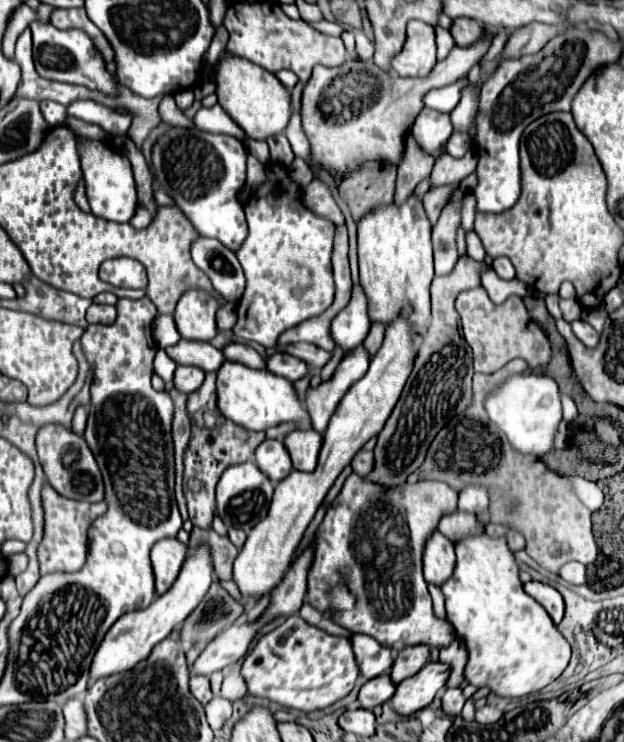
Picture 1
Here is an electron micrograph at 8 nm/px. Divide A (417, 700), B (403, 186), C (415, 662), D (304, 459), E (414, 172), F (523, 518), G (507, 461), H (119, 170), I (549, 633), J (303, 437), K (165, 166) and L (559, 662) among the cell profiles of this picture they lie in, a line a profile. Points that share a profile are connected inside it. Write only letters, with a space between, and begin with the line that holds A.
A
B E
C
D J
F G
H
I L
K

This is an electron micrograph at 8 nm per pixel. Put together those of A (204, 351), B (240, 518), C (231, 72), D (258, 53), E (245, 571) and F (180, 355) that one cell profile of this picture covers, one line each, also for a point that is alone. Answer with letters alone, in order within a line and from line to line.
A F
B
C
D
E

